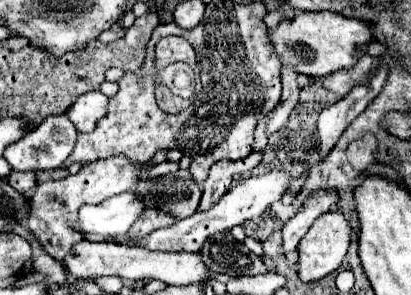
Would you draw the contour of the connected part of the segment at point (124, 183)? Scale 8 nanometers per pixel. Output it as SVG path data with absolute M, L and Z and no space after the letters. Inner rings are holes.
M114 156L108 160L90 162L74 176L38 184L34 196L30 198L30 214L28 214L26 226L52 258L62 260L62 256L66 256L70 246L76 244L78 240L82 240L82 236L76 236L80 206L82 204L100 204L118 192L134 190L138 176L142 172L144 172L144 168L138 168L138 164L130 164L124 156ZM60 238L64 238L68 242L62 242Z

